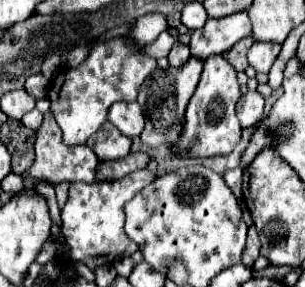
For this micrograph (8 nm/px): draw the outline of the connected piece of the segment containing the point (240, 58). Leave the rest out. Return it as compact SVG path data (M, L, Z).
M249 35L249 37L241 39L239 43L235 43L223 57L225 57L237 71L245 71L245 69L249 67L249 63L247 63L247 51L249 51L251 45L253 45L253 37Z

